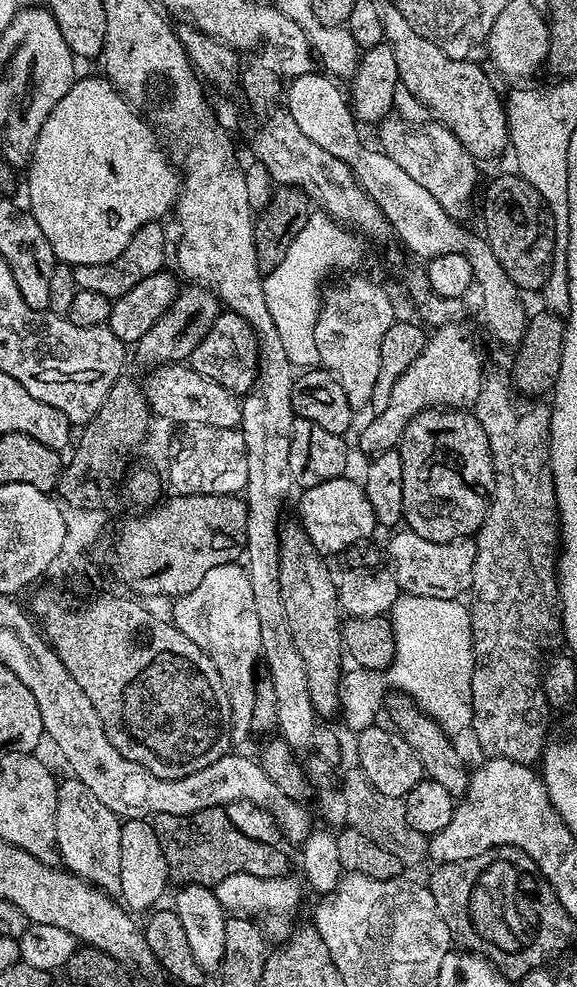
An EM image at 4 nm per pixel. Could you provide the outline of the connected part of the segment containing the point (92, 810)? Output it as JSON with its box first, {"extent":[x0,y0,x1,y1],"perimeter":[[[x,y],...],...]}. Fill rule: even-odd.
{"extent":[56,778,122,894],"perimeter":[[[65,778],[59,781],[56,790],[56,837],[63,867],[81,876],[87,884],[109,894],[119,893],[122,878],[122,846],[120,845],[121,817],[110,811],[87,788],[80,778]]]}

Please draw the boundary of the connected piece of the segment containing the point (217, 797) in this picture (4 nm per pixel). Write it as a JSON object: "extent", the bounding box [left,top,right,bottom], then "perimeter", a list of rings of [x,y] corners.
{"extent":[144,755,270,813],"perimeter":[[[221,755],[220,761],[207,770],[198,770],[181,780],[157,780],[155,784],[148,784],[148,788],[144,788],[144,796],[151,796],[148,804],[144,804],[144,808],[148,808],[152,813],[157,811],[159,802],[165,796],[163,811],[166,812],[195,812],[197,808],[214,808],[217,806],[227,805],[230,800],[245,800],[246,802],[254,802],[255,804],[264,804],[267,801],[268,792],[270,793],[270,785],[266,774],[262,770],[259,759],[248,756],[228,756]]]}

